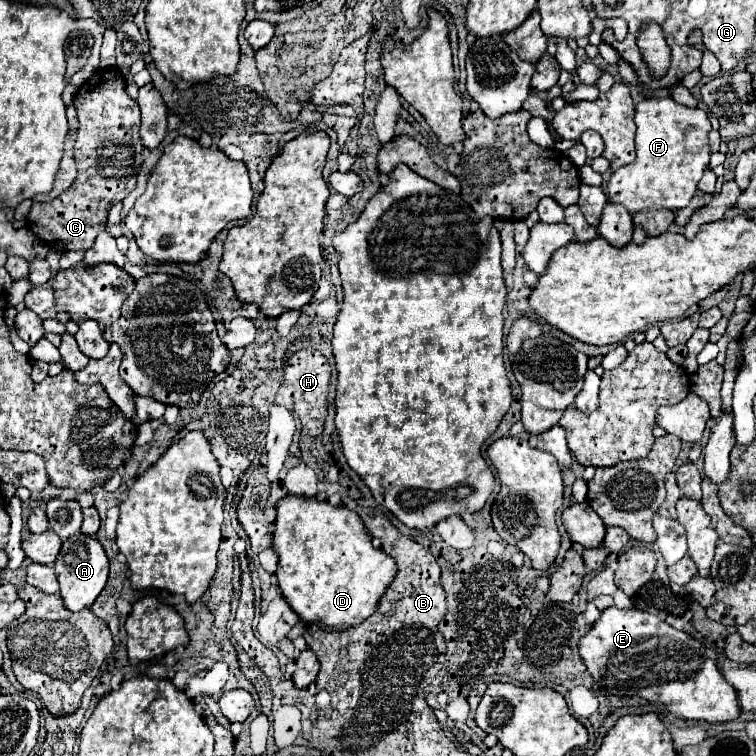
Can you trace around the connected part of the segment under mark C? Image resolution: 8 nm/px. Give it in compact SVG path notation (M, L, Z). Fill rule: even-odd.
M98 68L96 74L86 80L76 96L74 96L74 108L78 114L78 132L76 132L76 144L74 144L74 158L78 164L78 176L66 192L60 194L60 198L42 204L34 202L28 212L28 228L36 234L38 240L46 242L54 250L88 250L92 248L96 236L106 226L106 216L112 204L122 202L134 188L136 188L136 176L140 172L140 166L144 162L144 146L140 144L140 108L136 100L132 100L126 94L126 80L120 74L118 68Z

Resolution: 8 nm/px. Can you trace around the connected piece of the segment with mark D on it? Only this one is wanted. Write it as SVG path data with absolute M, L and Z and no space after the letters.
M286 496L278 502L276 510L278 516L274 522L276 530L272 542L272 548L280 556L276 578L282 596L292 606L292 610L304 622L314 622L326 630L346 630L370 618L376 612L382 594L396 576L396 562L392 556L372 546L372 540L364 528L362 518L344 506L334 508L328 502L320 502L316 498L306 496Z

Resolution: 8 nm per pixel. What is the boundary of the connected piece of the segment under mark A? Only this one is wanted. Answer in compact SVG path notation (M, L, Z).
M76 534L64 540L60 554L56 558L54 572L60 582L60 598L62 598L64 608L68 608L70 612L78 612L82 608L90 608L94 600L98 598L98 594L102 592L102 588L106 586L108 558L102 544L96 538L86 536L86 534Z

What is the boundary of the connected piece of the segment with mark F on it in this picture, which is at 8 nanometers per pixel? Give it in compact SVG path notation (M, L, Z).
M644 98L636 106L634 122L638 128L636 130L636 160L632 164L618 168L612 174L608 182L608 200L626 206L630 214L636 214L642 208L650 208L650 206L664 206L668 210L680 210L688 206L710 160L708 132L712 130L712 124L710 124L708 112L704 108L682 106L674 102L672 98Z

